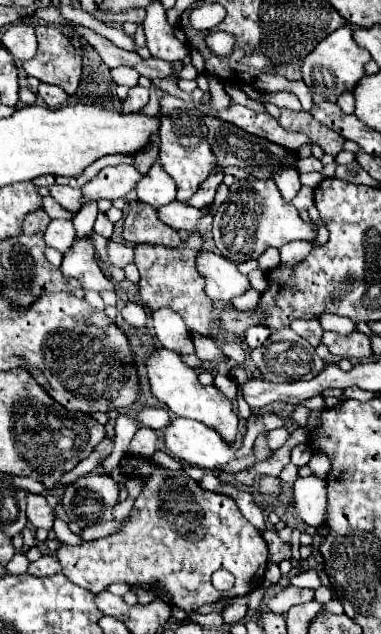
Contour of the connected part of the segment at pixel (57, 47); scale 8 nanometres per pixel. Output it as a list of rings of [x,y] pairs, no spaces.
[[[54,25],[36,27],[36,37],[38,37],[38,51],[30,61],[24,61],[24,71],[28,75],[36,77],[40,83],[50,83],[50,85],[62,87],[68,95],[76,93],[80,77],[82,77],[82,55]]]

